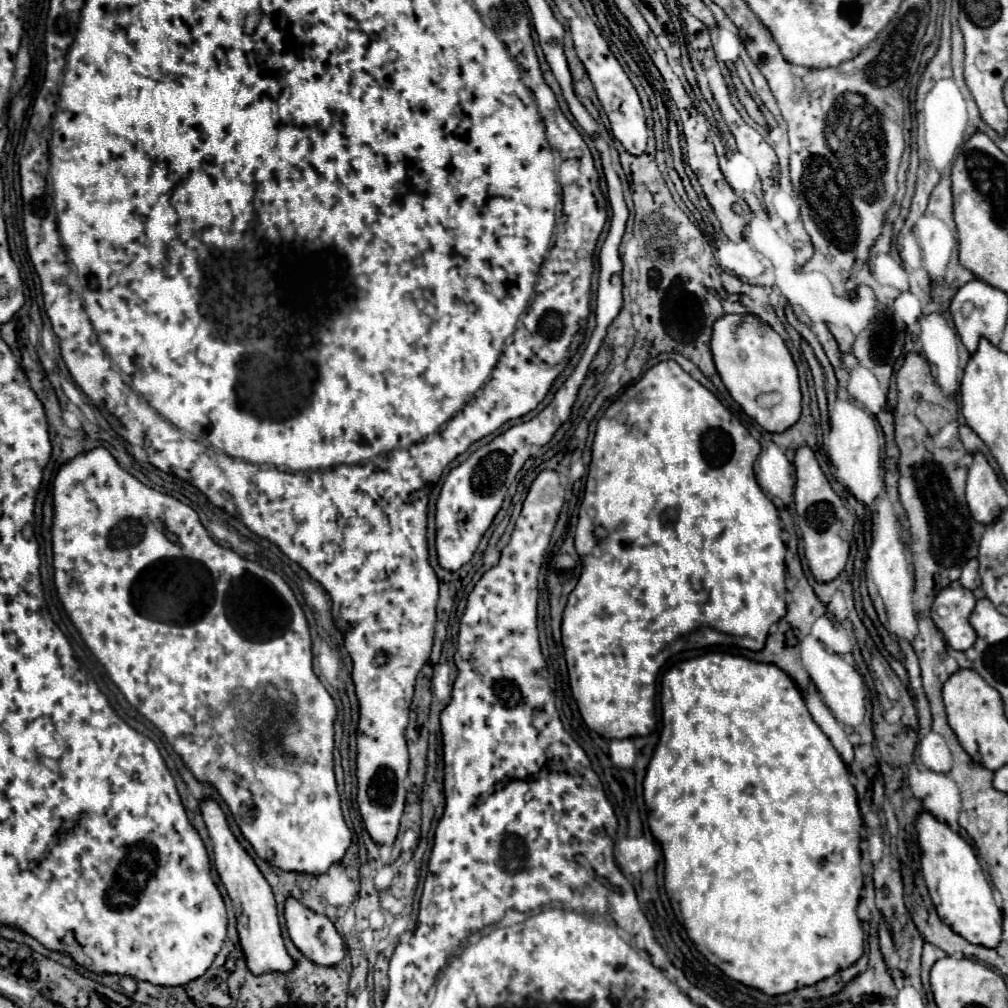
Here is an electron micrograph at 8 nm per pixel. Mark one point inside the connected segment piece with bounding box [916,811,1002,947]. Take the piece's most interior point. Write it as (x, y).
(960, 892)

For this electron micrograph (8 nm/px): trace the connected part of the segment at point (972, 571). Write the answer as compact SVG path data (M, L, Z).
M970 559L964 569L962 569L962 575L960 575L960 585L966 587L966 589L976 589L982 585L980 581L980 575L978 575L978 559Z

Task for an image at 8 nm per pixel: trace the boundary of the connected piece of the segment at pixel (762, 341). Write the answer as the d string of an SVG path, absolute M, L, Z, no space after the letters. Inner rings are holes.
M724 315L714 325L710 347L716 369L732 399L758 425L770 433L784 433L800 419L802 395L798 371L782 337L770 325L762 323L756 315Z

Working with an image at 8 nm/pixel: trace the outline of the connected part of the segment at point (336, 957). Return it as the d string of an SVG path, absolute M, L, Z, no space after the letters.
M294 897L284 903L286 929L292 943L318 965L336 965L344 957L344 939L326 915L318 915Z

